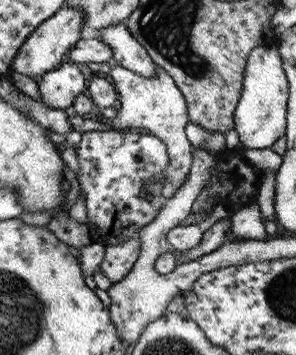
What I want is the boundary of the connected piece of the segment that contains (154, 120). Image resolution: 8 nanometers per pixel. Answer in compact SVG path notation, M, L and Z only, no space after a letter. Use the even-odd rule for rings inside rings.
M114 60L108 63L110 68L108 78L113 83L117 94L117 115L113 118L111 128L117 131L140 128L164 143L169 161L162 173L164 181L159 183L156 192L169 199L188 176L193 151L193 146L184 133L188 118L182 93L172 77L157 65L153 77L143 77L125 69Z

